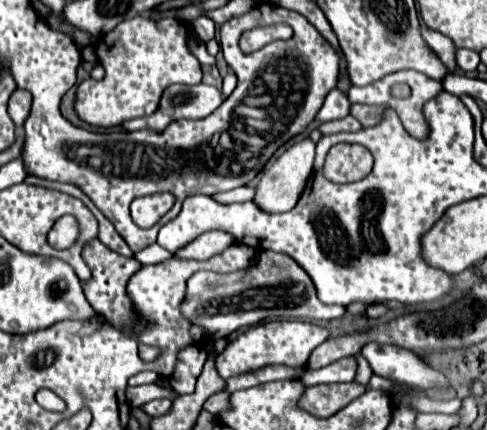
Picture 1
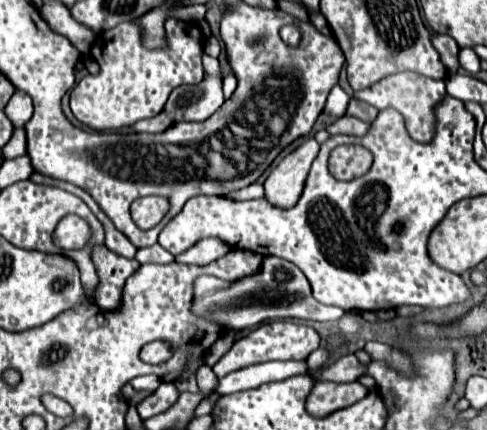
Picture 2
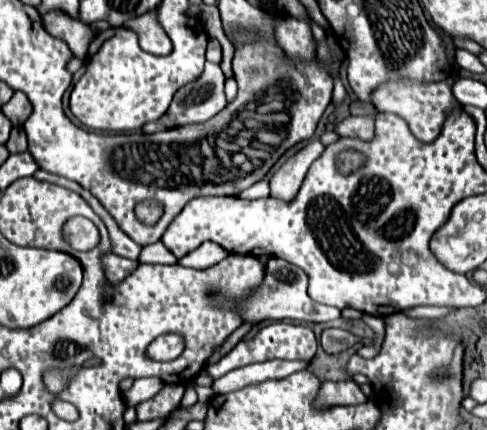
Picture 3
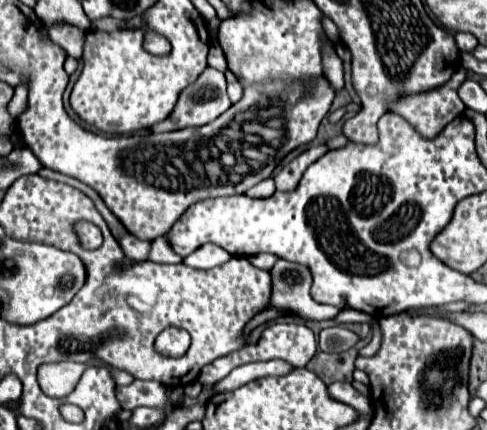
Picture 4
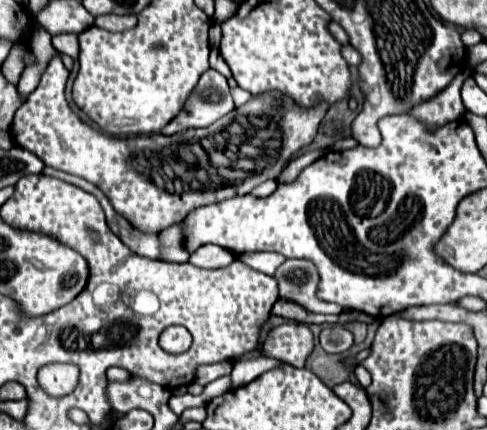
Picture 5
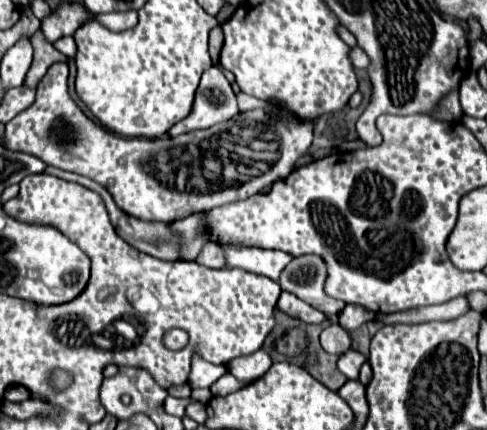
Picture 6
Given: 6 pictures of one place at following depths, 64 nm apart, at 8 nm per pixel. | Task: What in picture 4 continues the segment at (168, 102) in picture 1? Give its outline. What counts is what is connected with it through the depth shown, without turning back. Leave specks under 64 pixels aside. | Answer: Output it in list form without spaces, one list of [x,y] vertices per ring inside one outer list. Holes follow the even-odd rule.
[[[206,68],[200,74],[200,78],[192,84],[192,88],[186,88],[180,94],[174,112],[162,124],[152,126],[152,132],[172,132],[172,130],[182,130],[182,128],[204,126],[204,124],[216,120],[220,114],[224,114],[230,106],[232,106],[232,102],[230,102],[228,94],[226,94],[226,78],[224,78],[224,74],[214,70],[214,68]]]

